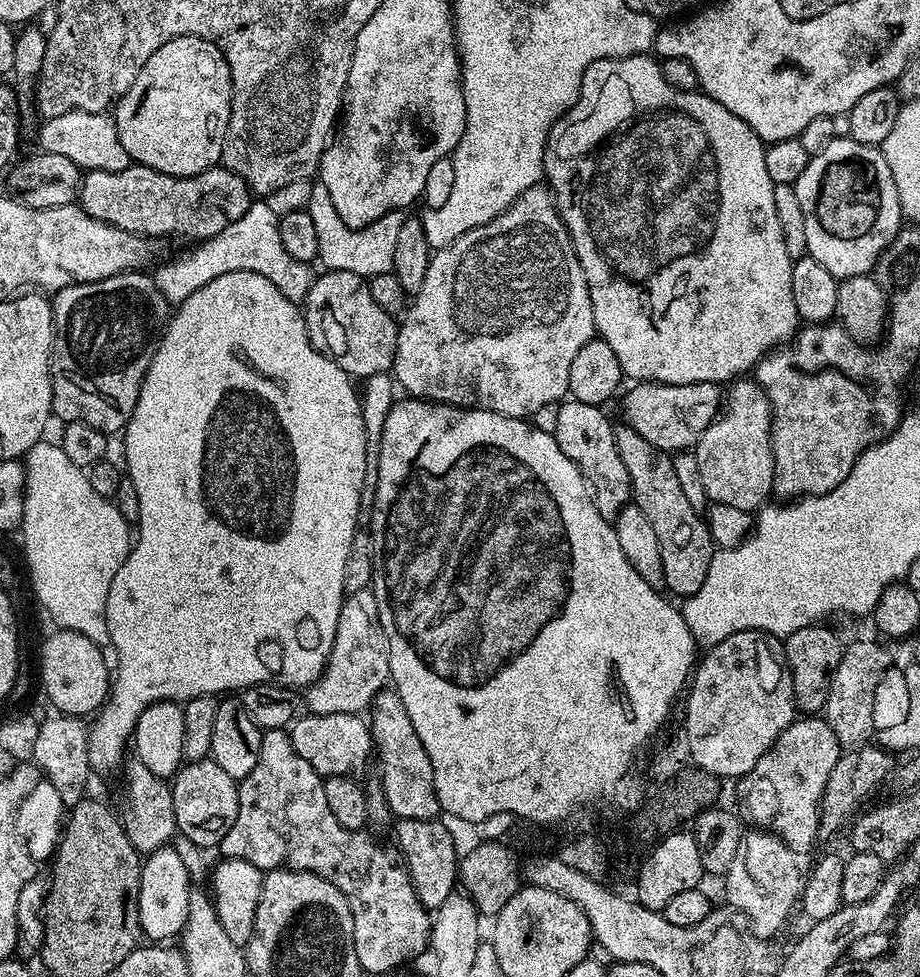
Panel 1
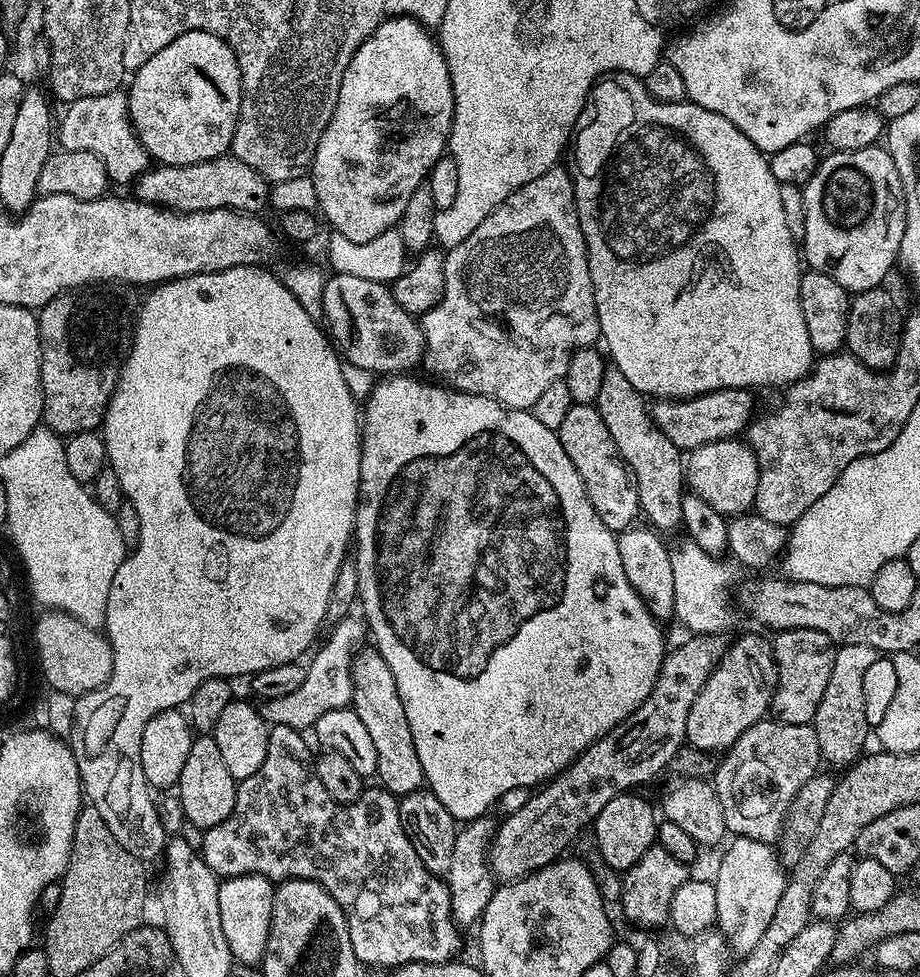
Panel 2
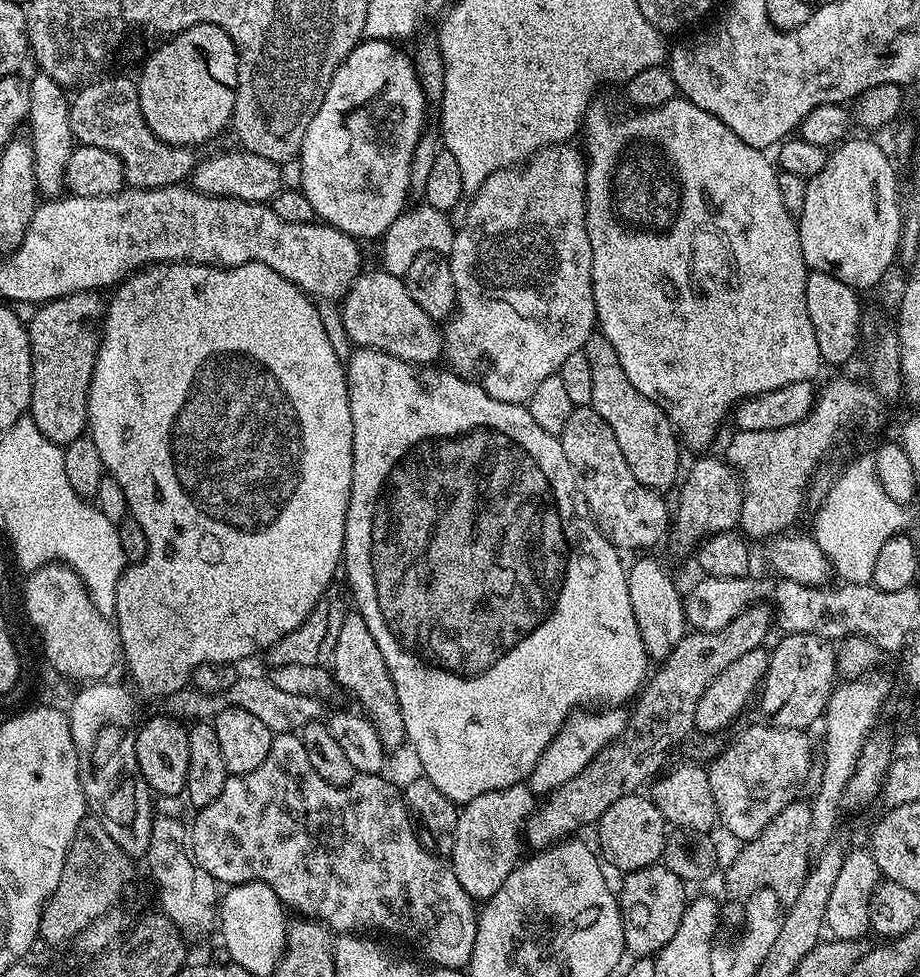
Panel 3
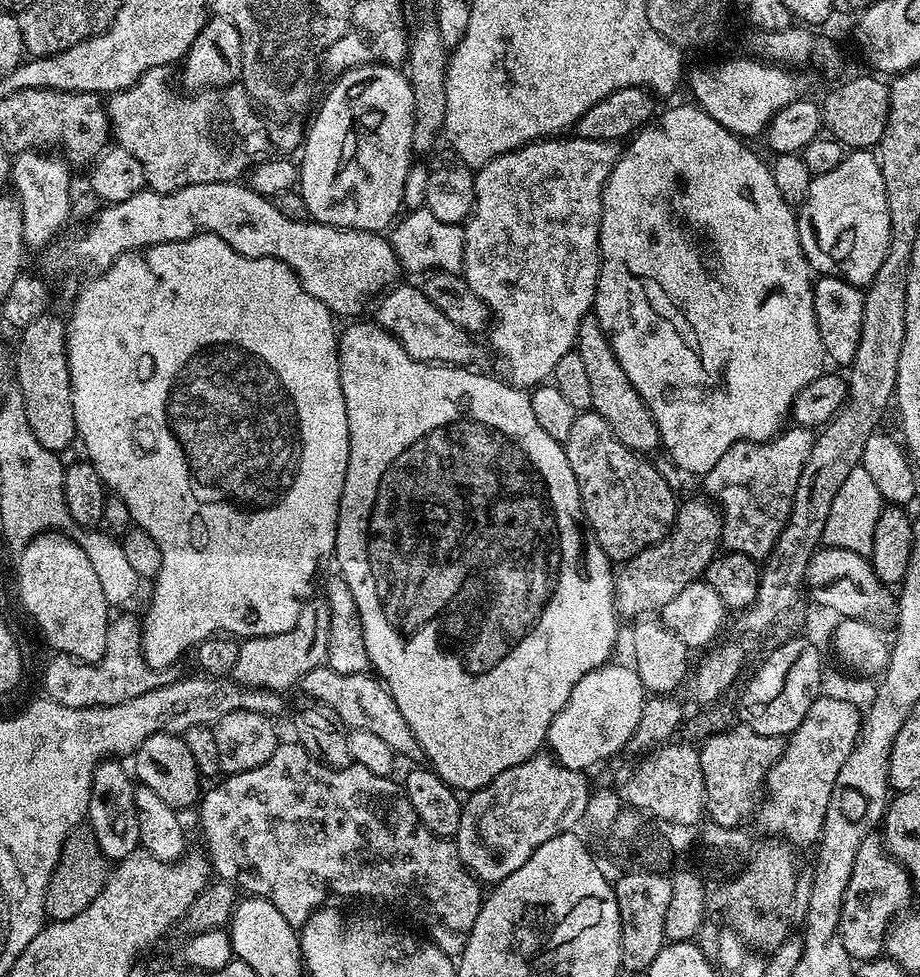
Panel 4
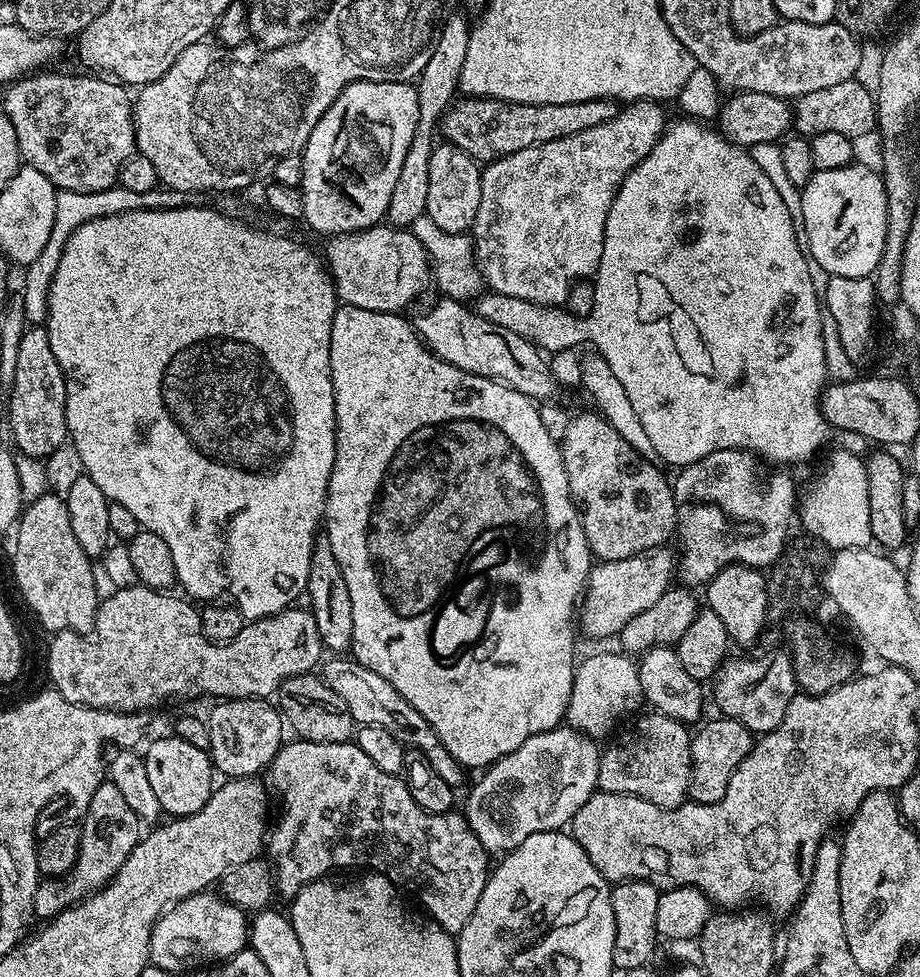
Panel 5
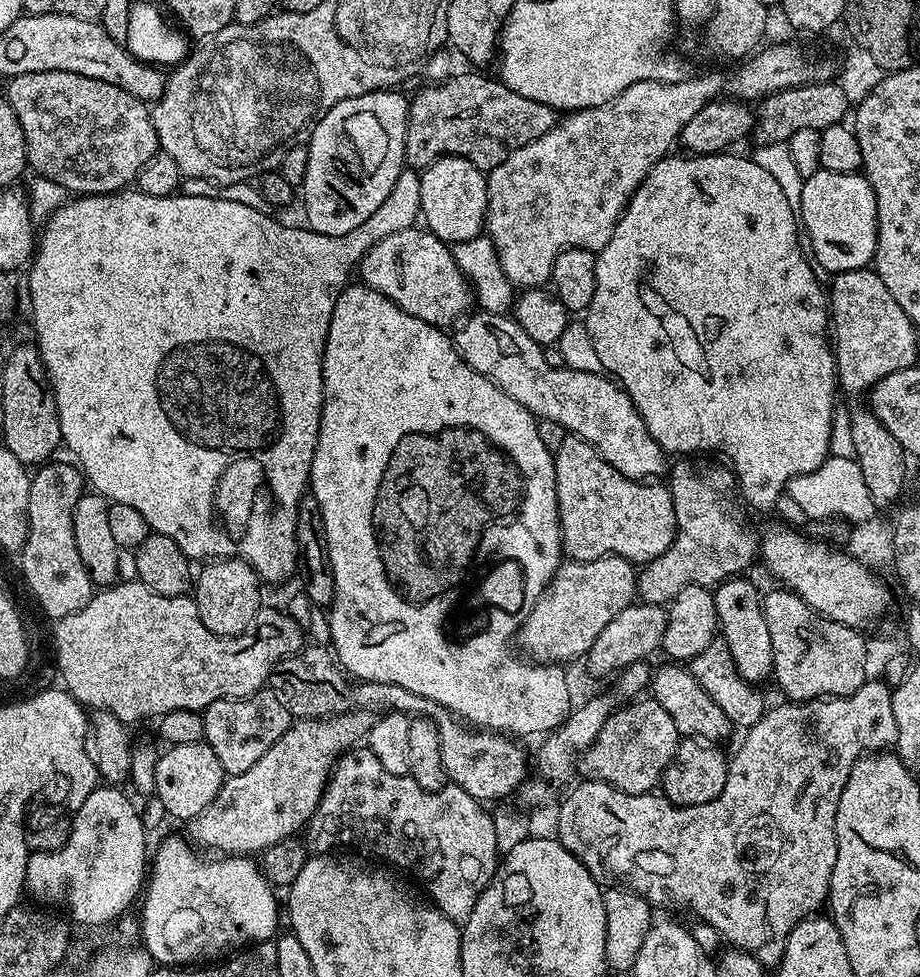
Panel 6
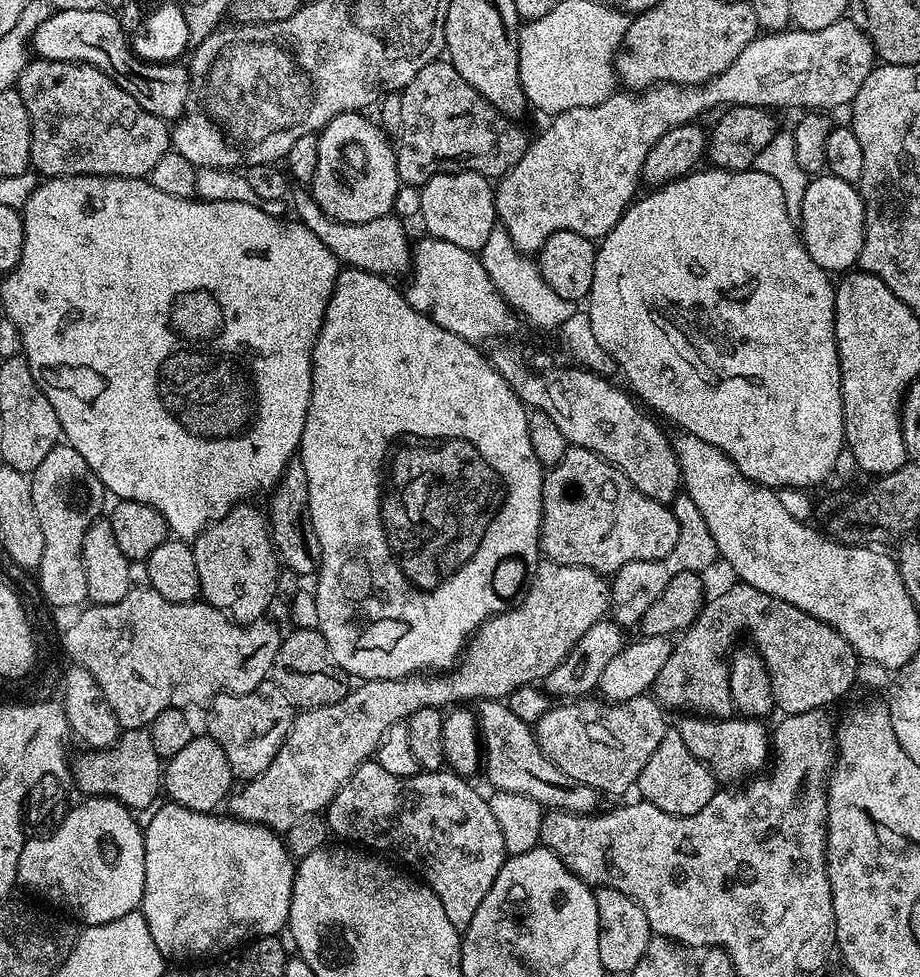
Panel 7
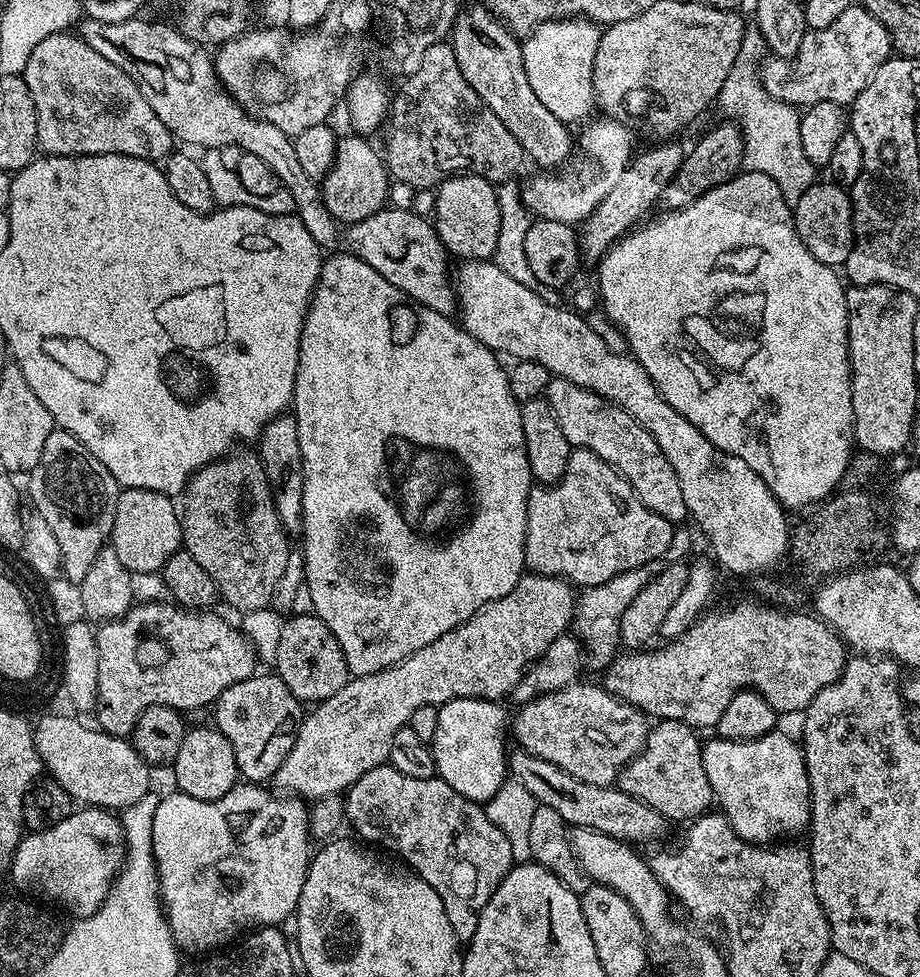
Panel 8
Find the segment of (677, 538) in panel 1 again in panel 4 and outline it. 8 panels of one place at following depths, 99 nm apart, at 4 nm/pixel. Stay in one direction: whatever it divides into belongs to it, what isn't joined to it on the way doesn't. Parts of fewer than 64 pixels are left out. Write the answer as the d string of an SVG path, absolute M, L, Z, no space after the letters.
M589 318L581 322L576 335L577 352L587 371L587 379L591 389L591 411L597 412L614 430L618 442L625 444L629 450L637 454L652 454L655 448L661 447L658 434L658 422L654 422L654 414L646 406L642 394L634 390L630 378L626 378L626 370L622 370L622 362L618 362L618 354L614 354L614 346L610 346L610 338L602 330L599 320Z

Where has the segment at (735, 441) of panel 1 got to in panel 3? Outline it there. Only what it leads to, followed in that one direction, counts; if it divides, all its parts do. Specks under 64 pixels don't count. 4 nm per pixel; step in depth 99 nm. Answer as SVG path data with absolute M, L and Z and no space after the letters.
M704 454L692 468L688 481L680 488L680 505L674 508L674 536L680 548L695 549L701 540L719 532L731 532L740 523L742 506L744 505L744 490L740 477L733 465L727 459Z

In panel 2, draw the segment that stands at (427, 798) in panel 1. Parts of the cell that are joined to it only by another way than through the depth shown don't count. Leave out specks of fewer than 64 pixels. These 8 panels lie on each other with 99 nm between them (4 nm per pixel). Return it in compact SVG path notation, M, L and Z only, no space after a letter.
M375 647L366 648L352 665L350 706L356 711L358 718L362 718L366 731L370 733L370 739L374 741L374 751L378 754L375 779L379 787L399 798L411 792L419 792L425 787L424 771L422 762L418 762L418 750L414 750L410 722L406 722L406 709L402 706L402 698L398 698L394 674L390 674L390 666L386 666L386 662Z

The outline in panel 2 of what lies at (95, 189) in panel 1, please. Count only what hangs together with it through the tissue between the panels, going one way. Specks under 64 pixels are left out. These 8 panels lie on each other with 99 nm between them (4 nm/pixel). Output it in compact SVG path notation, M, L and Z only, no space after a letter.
M225 154L190 166L162 164L149 167L134 181L135 199L159 204L173 212L201 212L229 208L235 212L263 213L268 204L269 181L258 170L246 166L236 156Z

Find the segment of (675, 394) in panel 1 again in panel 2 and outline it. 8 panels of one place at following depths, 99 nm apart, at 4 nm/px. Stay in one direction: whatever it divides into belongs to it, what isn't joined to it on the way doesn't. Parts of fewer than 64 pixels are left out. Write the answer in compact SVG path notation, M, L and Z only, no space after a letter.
M723 388L701 396L690 396L687 400L657 399L650 411L658 430L662 430L676 448L691 450L710 442L739 437L751 425L757 411L752 396L753 393L746 388Z

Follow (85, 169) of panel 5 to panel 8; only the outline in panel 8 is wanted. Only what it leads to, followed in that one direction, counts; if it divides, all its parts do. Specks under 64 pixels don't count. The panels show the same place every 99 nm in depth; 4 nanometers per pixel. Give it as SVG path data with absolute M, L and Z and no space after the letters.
M71 31L42 38L34 46L22 78L30 89L30 98L34 98L34 112L38 114L36 146L43 155L126 154L160 162L173 151L174 137L162 126L162 118L154 114L134 78Z

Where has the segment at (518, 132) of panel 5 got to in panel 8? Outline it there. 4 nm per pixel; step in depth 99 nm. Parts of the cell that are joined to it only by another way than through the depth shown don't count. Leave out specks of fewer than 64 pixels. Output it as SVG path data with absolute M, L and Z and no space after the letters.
M441 42L430 46L430 50L426 50L426 54L422 54L422 62L418 62L418 70L414 70L414 74L403 77L399 81L400 89L395 89L394 95L390 100L390 124L392 120L392 133L388 136L388 156L386 152L386 167L389 177L393 181L401 180L404 184L409 184L412 190L432 190L435 189L443 180L447 180L450 176L458 176L461 174L471 174L473 176L481 176L484 180L489 180L494 185L501 185L504 181L513 179L520 168L520 163L525 163L526 157L522 146L518 146L518 138L514 138L514 134L510 134L510 130L506 130L506 126L494 114L494 110L490 110L486 106L486 102L482 102L482 98L478 98L478 94L474 94L474 90L470 86L470 82L466 82L466 78L462 78L462 70L458 70L458 58L454 58L454 50L451 43Z

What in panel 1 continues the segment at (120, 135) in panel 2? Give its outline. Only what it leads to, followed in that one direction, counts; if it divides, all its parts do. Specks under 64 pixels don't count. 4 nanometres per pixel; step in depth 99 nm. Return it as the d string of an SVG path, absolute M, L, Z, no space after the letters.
M107 111L62 114L58 118L44 120L39 128L39 151L62 154L62 158L70 158L70 162L74 162L81 170L121 172L129 166L128 155L118 138L115 119Z

